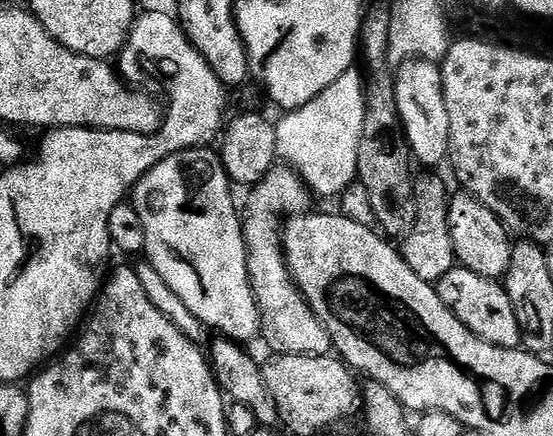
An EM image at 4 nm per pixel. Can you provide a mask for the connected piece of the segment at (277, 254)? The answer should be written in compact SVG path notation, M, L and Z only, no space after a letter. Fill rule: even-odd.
M280 164L271 170L256 186L251 187L249 194L252 195L248 198L248 211L246 209L243 211L242 221L244 223L244 242L248 246L248 275L252 281L252 291L256 297L256 302L260 305L262 338L268 341L269 351L277 354L329 353L333 349L332 337L328 335L328 329L320 323L320 318L312 311L312 306L304 299L304 293L297 286L296 279L288 266L286 242L282 237L282 223L289 216L299 215L305 209L303 206L308 202L310 190L305 179L295 169Z

